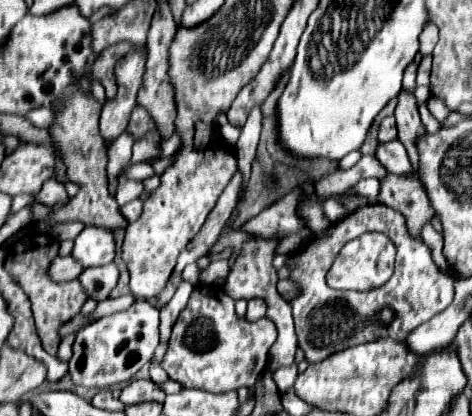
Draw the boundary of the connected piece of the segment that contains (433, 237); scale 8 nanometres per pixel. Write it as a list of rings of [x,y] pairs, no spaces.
[[[426,223],[426,225],[422,227],[422,239],[424,239],[426,245],[430,245],[432,257],[436,259],[436,265],[444,271],[444,265],[446,265],[448,261],[446,261],[446,257],[444,257],[444,253],[442,253],[442,235],[432,227],[432,223]]]

